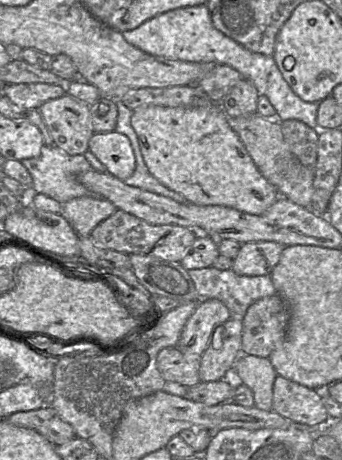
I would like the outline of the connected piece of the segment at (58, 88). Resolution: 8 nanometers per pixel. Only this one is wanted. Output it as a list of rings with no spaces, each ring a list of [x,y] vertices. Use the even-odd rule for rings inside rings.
[[[46,83],[5,84],[1,94],[19,107],[39,110],[45,102],[66,94],[66,86]]]

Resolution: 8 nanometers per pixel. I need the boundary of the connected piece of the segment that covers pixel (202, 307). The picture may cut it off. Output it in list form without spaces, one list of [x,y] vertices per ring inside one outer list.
[[[200,300],[184,326],[176,348],[184,354],[201,356],[213,331],[230,318],[229,309],[220,300]]]

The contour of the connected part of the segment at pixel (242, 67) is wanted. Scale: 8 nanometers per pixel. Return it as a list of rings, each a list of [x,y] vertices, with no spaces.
[[[207,4],[164,12],[133,30],[121,33],[129,44],[153,56],[185,62],[213,62],[230,66],[237,70],[243,79],[249,80],[259,95],[269,99],[276,110],[276,120],[299,120],[310,128],[318,129],[316,117],[319,103],[305,102],[293,92],[278,69],[273,56],[249,51],[217,30],[212,24]]]

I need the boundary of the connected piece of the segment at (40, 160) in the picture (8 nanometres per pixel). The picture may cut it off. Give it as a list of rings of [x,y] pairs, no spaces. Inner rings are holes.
[[[44,144],[39,156],[20,161],[32,177],[32,185],[29,188],[29,192],[45,194],[61,204],[83,196],[100,197],[77,181],[78,174],[94,170],[85,157],[91,157],[95,163],[105,167],[89,150],[83,155],[69,155],[55,145]]]

